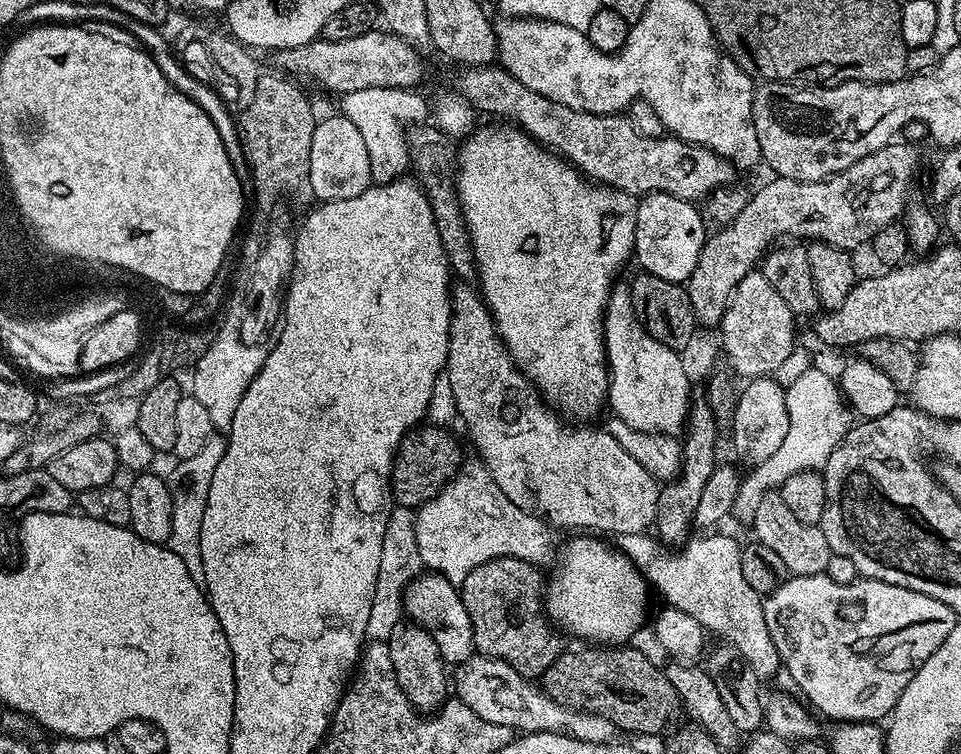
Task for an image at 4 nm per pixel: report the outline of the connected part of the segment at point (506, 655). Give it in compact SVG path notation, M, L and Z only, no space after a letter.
M503 556L502 558L494 558L490 562L482 562L482 566L478 566L478 570L470 570L470 574L466 574L466 578L459 584L460 597L466 606L466 614L470 614L470 626L474 630L474 642L476 643L475 651L481 656L489 656L491 660L501 660L510 666L514 666L514 670L518 670L518 674L529 678L540 678L545 670L551 666L562 653L560 647L561 633L554 630L544 610L544 597L546 595L546 580L545 577L540 577L541 569L537 565L519 560L513 556Z

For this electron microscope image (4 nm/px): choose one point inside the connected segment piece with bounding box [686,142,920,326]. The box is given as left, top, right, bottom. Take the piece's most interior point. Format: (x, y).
(847, 209)

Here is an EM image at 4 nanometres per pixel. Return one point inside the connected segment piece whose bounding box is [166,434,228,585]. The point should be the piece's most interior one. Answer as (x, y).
(189, 483)

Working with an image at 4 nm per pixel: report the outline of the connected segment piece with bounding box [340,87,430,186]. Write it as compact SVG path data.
M366 87L343 95L341 113L362 134L370 158L372 184L379 186L401 179L409 169L409 152L405 124L423 123L430 114L430 104L415 89Z

